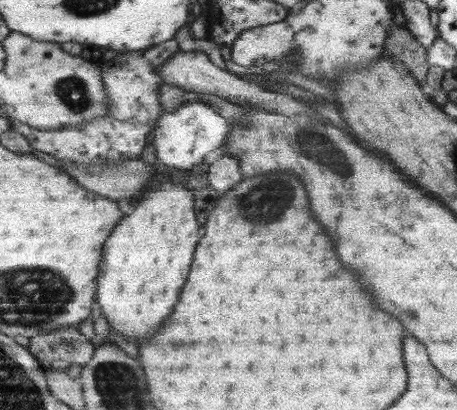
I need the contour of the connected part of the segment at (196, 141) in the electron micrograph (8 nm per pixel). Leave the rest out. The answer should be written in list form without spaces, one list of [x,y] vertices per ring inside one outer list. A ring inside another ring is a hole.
[[[195,101],[182,104],[176,112],[164,112],[151,135],[159,162],[174,169],[190,169],[203,161],[211,161],[226,145],[232,124],[207,103]]]

